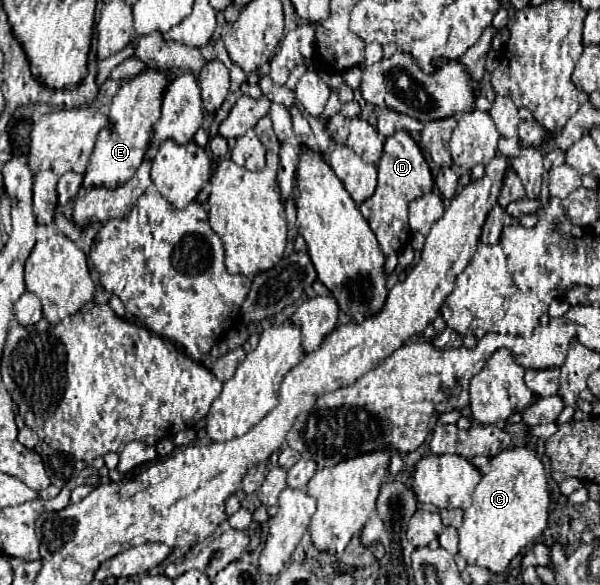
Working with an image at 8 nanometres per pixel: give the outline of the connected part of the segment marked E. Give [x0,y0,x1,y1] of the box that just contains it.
[84,67,170,187]

